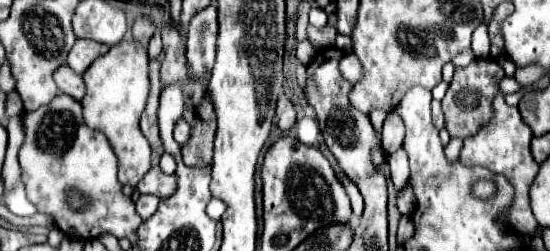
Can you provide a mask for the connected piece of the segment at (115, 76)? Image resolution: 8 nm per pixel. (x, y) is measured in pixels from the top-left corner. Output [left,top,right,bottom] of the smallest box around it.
[81,42,151,186]

